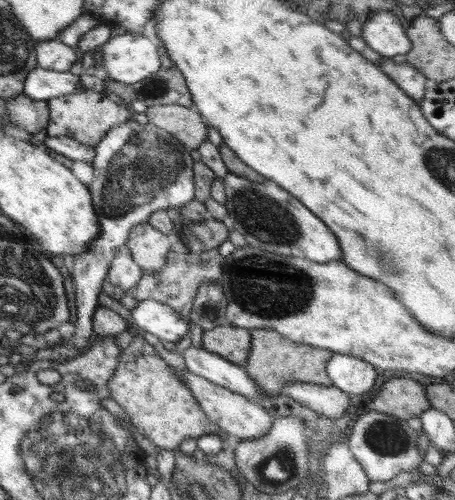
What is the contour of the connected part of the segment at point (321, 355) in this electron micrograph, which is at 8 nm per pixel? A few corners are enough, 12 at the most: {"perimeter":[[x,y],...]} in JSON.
{"perimeter":[[250,330],[248,376],[278,395],[288,382],[332,386],[333,351]]}

